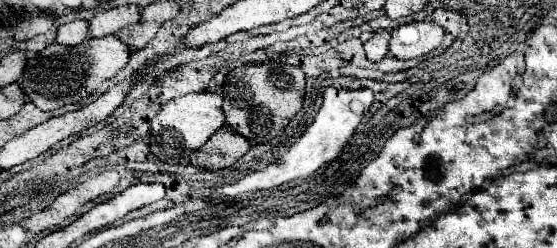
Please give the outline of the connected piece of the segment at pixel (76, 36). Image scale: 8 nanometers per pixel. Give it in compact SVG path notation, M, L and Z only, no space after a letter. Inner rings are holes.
M71 21L71 23L67 23L67 25L61 25L59 27L59 31L57 31L57 43L59 45L79 45L85 37L87 37L87 33L89 33L89 25L87 25L87 21Z

